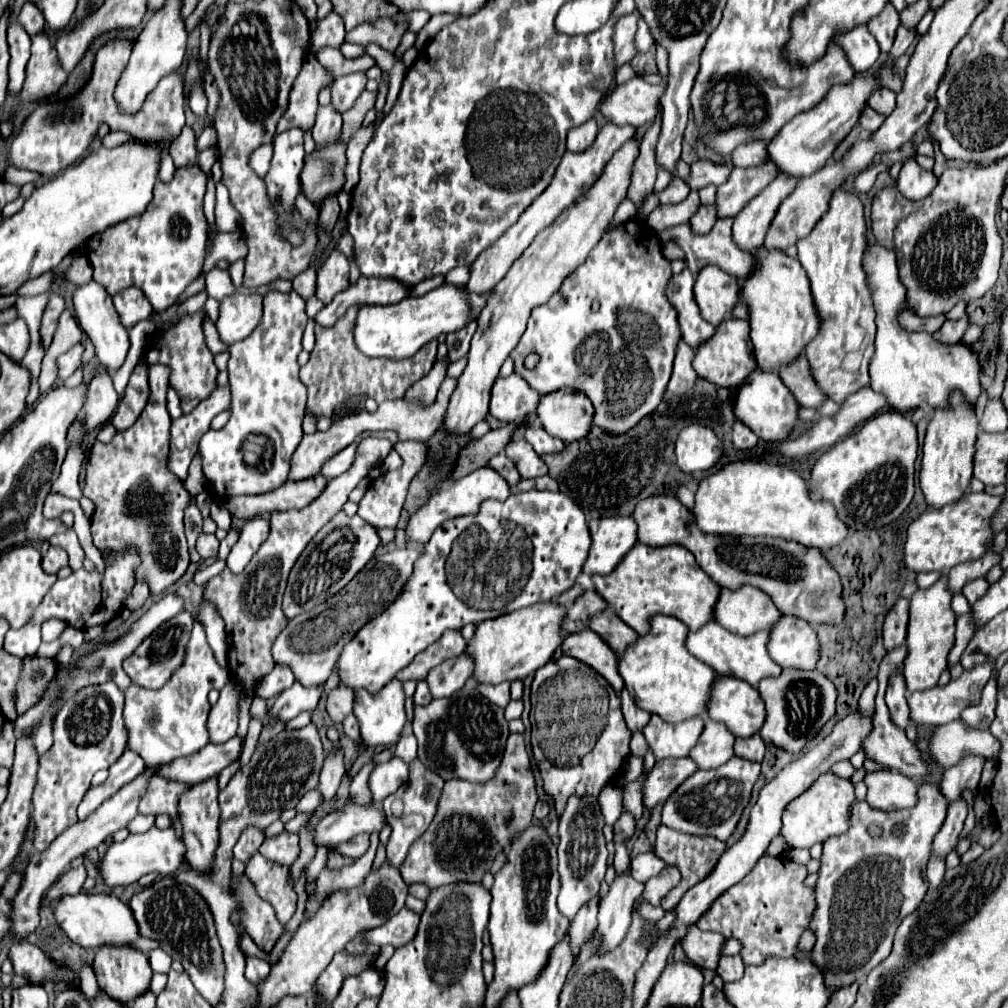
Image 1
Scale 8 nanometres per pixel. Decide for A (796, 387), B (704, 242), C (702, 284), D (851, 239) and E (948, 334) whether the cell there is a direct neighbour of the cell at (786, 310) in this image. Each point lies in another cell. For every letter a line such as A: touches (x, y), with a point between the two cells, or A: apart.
A: touches (789, 362)
B: touches (752, 269)
C: touches (738, 291)
D: touches (812, 302)
E: apart

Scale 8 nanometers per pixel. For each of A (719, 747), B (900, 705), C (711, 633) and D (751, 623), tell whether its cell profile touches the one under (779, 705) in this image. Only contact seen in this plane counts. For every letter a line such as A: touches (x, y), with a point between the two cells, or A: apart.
A: apart
B: apart
C: touches (769, 676)
D: apart

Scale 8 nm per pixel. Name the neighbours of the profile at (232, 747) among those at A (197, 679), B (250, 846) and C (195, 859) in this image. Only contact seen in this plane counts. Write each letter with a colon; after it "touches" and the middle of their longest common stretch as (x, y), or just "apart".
A: touches (183, 756)
B: apart
C: touches (203, 780)

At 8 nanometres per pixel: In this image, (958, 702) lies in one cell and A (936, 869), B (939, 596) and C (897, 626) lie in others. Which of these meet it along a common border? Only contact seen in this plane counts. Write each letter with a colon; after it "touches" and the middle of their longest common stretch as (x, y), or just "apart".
A: apart
B: touches (923, 690)
C: apart

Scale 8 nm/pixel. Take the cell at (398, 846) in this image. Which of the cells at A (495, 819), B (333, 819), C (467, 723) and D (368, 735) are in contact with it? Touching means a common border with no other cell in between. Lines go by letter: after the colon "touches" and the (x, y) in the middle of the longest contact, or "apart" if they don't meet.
A: touches (427, 826)
B: touches (384, 814)
C: touches (430, 769)
D: apart

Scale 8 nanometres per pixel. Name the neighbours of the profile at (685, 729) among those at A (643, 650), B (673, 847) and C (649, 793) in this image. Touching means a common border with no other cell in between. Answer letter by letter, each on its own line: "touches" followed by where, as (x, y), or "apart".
A: touches (675, 722)
B: apart
C: touches (671, 758)

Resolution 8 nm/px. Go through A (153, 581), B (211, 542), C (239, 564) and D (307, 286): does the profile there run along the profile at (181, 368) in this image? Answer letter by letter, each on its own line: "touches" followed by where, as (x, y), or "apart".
A: touches (166, 366)
B: apart
C: apart
D: apart

